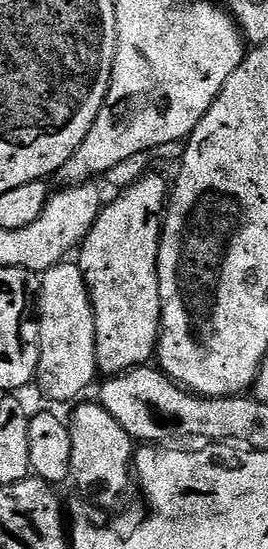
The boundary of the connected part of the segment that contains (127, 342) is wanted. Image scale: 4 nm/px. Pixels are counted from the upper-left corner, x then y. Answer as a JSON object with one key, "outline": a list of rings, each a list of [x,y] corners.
{"outline":[[[151,173],[135,181],[120,197],[104,204],[99,218],[91,225],[78,250],[77,264],[91,296],[95,316],[95,368],[103,375],[127,373],[146,366],[156,356],[161,332],[161,295],[159,294],[159,239],[161,214],[169,201],[169,181]]]}

